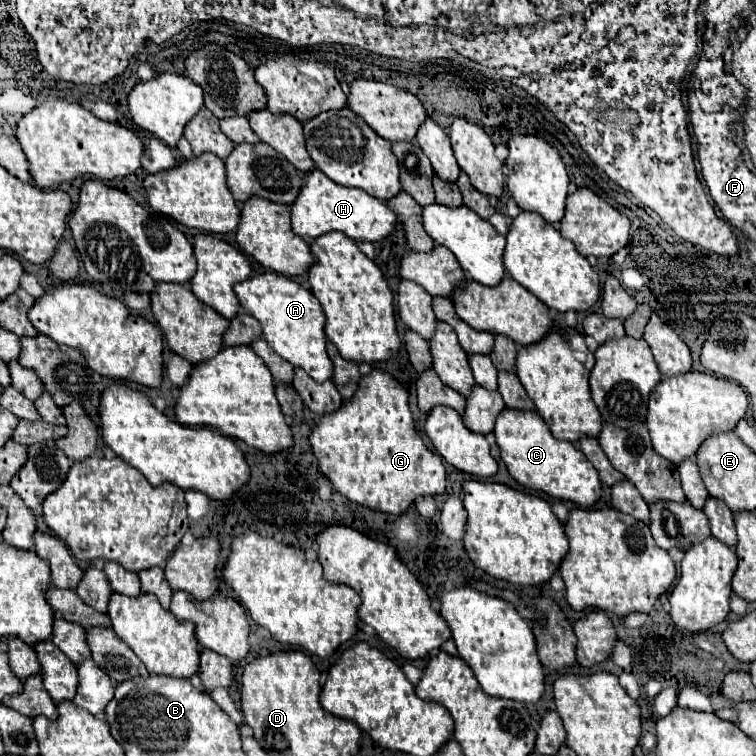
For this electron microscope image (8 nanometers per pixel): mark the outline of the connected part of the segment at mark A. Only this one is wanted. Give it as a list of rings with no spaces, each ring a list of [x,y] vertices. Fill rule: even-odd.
[[[267,272],[239,282],[235,286],[235,294],[243,310],[247,310],[261,322],[263,338],[283,360],[297,368],[303,368],[315,382],[325,382],[333,378],[333,362],[329,360],[325,350],[325,312],[319,300],[309,290],[305,290],[293,278]]]

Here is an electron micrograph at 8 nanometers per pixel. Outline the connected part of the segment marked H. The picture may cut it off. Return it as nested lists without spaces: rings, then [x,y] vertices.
[[[313,170],[305,174],[305,184],[291,206],[291,222],[295,228],[295,234],[301,238],[315,240],[327,232],[343,232],[351,240],[367,240],[367,242],[379,242],[395,232],[397,226],[397,214],[377,198],[371,198],[365,190],[359,188],[345,188],[335,182],[331,182],[321,170]]]

